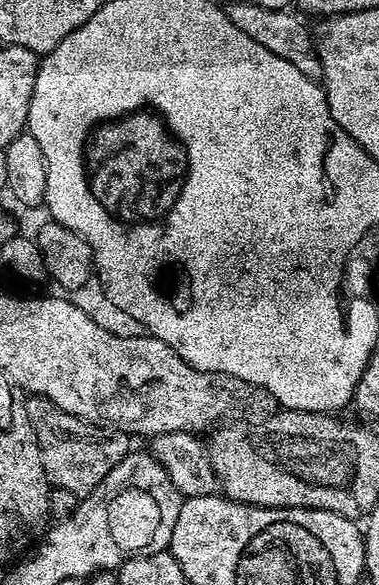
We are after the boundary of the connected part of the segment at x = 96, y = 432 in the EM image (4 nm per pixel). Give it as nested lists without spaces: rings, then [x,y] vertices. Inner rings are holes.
[[[27,396],[26,410],[28,423],[32,423],[32,431],[40,447],[40,463],[44,463],[44,475],[55,489],[79,495],[88,494],[106,478],[112,467],[116,467],[116,463],[120,463],[131,452],[131,438],[127,434],[110,432],[101,425],[93,425],[68,415],[43,397]]]

